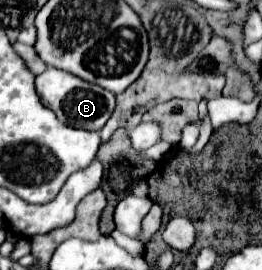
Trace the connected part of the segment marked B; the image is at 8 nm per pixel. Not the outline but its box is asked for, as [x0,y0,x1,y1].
[35,67,115,131]

